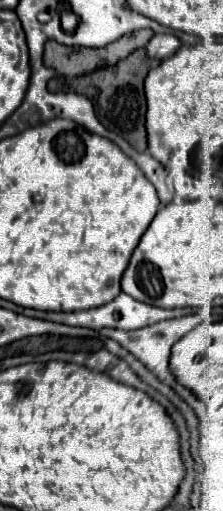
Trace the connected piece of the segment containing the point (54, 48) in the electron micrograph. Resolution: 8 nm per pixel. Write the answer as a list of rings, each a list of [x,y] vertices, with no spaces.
[[[135,30],[115,40],[105,48],[81,48],[81,46],[63,46],[55,40],[45,44],[43,62],[49,68],[55,68],[65,78],[75,78],[87,72],[97,70],[99,66],[117,64],[121,58],[131,54],[133,50],[145,46],[151,40],[151,30]]]

